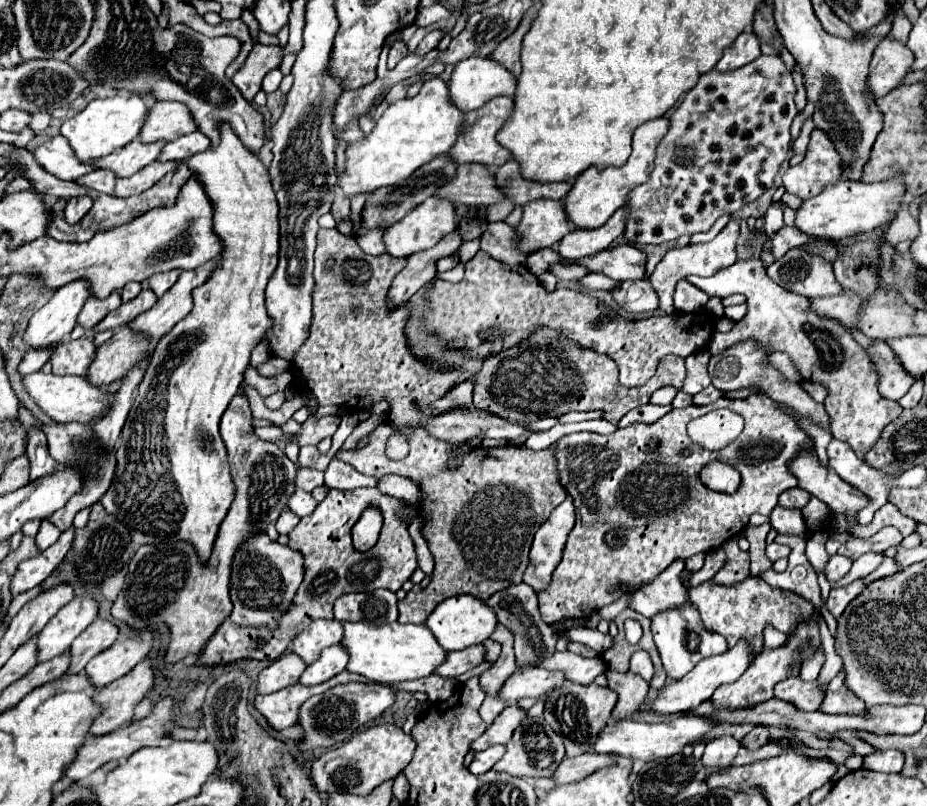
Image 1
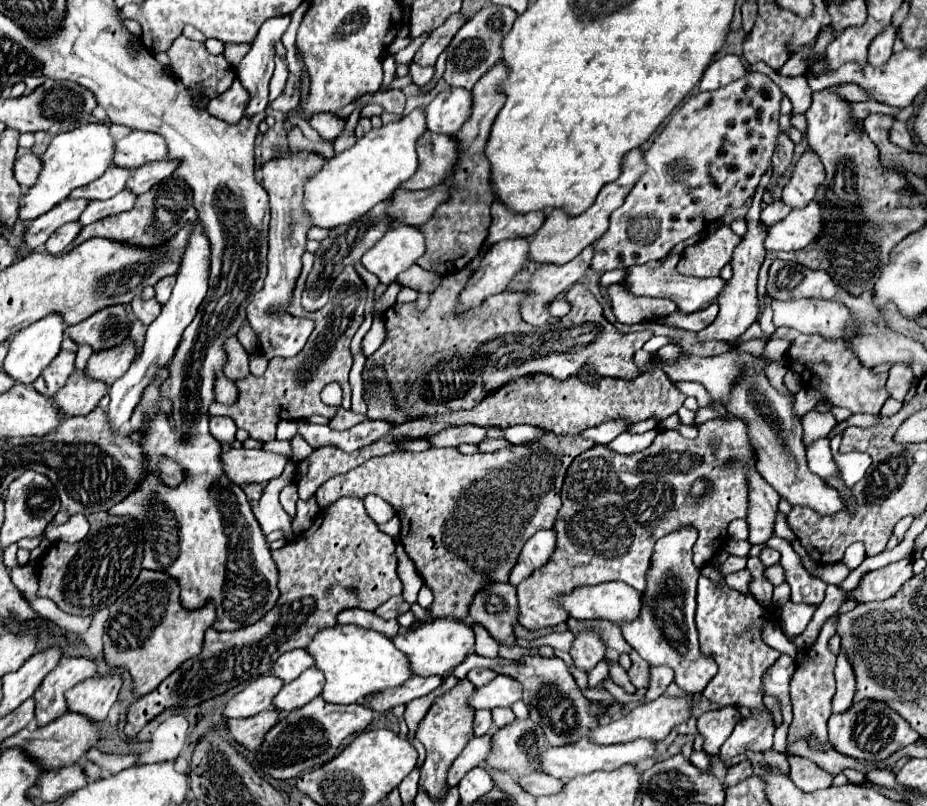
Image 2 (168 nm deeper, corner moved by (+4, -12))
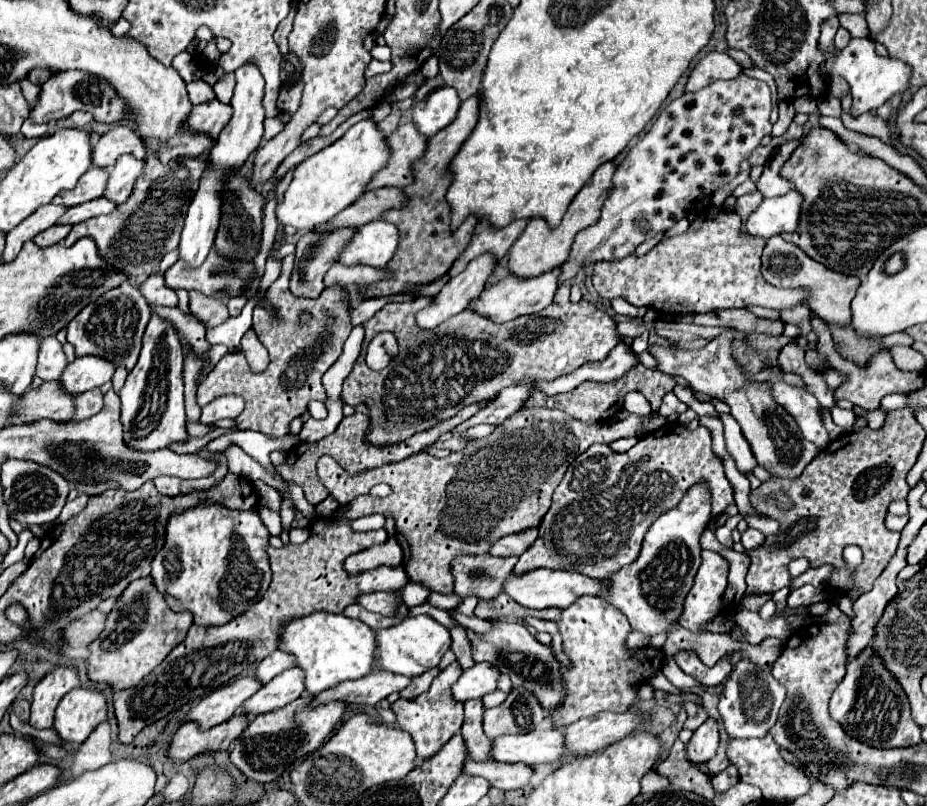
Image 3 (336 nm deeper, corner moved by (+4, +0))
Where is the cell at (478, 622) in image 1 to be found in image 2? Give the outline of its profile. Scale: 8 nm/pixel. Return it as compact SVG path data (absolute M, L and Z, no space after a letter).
M437 618L433 622L421 624L415 630L401 632L393 638L393 644L409 658L411 672L415 676L445 676L449 674L455 666L459 666L467 652L473 650L475 646L475 636L471 626L463 624L461 620L455 618Z

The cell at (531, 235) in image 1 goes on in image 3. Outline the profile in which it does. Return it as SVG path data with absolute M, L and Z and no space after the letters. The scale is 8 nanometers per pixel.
M491 252L477 256L467 264L467 268L451 278L443 290L435 296L435 300L417 314L417 324L421 328L435 328L447 318L463 312L471 300L483 292L489 276L497 266L497 258Z

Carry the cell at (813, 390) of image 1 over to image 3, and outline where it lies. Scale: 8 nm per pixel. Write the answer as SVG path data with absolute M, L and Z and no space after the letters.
M859 406L853 408L855 416L865 416L867 422L871 422L871 428L881 428L883 426L883 420L885 420L885 410L877 408L877 410L863 410Z

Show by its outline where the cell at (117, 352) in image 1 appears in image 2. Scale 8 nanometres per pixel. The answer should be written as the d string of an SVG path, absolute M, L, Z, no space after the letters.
M73 372L63 388L51 396L55 408L61 416L85 416L89 414L99 400L107 394L103 382L89 380L83 372Z

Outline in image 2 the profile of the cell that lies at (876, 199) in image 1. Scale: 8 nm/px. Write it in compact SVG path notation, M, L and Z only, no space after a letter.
M813 200L801 210L791 210L783 220L767 228L765 248L769 252L801 250L821 234L821 206Z

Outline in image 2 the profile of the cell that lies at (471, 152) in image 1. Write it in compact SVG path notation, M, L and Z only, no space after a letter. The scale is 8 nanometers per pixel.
M425 132L417 144L417 156L419 168L415 176L403 184L403 190L425 190L443 184L455 168L457 142L445 134L435 136L435 132Z

